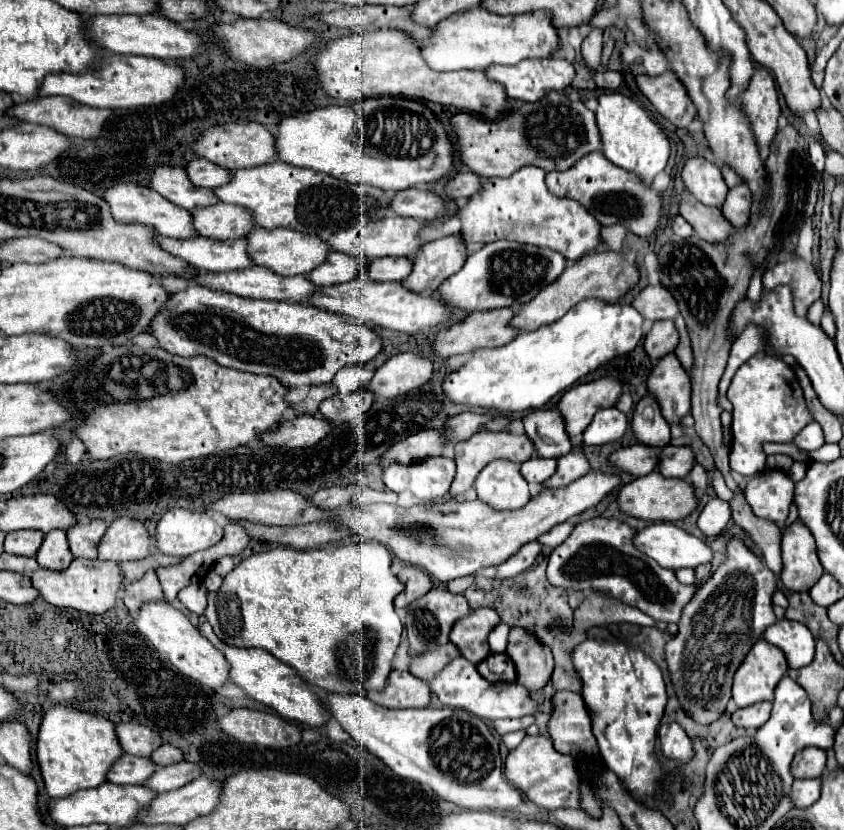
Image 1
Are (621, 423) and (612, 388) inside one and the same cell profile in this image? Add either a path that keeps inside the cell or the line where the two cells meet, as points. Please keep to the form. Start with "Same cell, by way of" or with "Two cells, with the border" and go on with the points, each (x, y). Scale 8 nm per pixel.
Two cells, with the border (580, 440), (583, 435), (583, 432), (591, 423), (591, 420), (593, 420), (593, 416), (599, 410), (615, 407)

